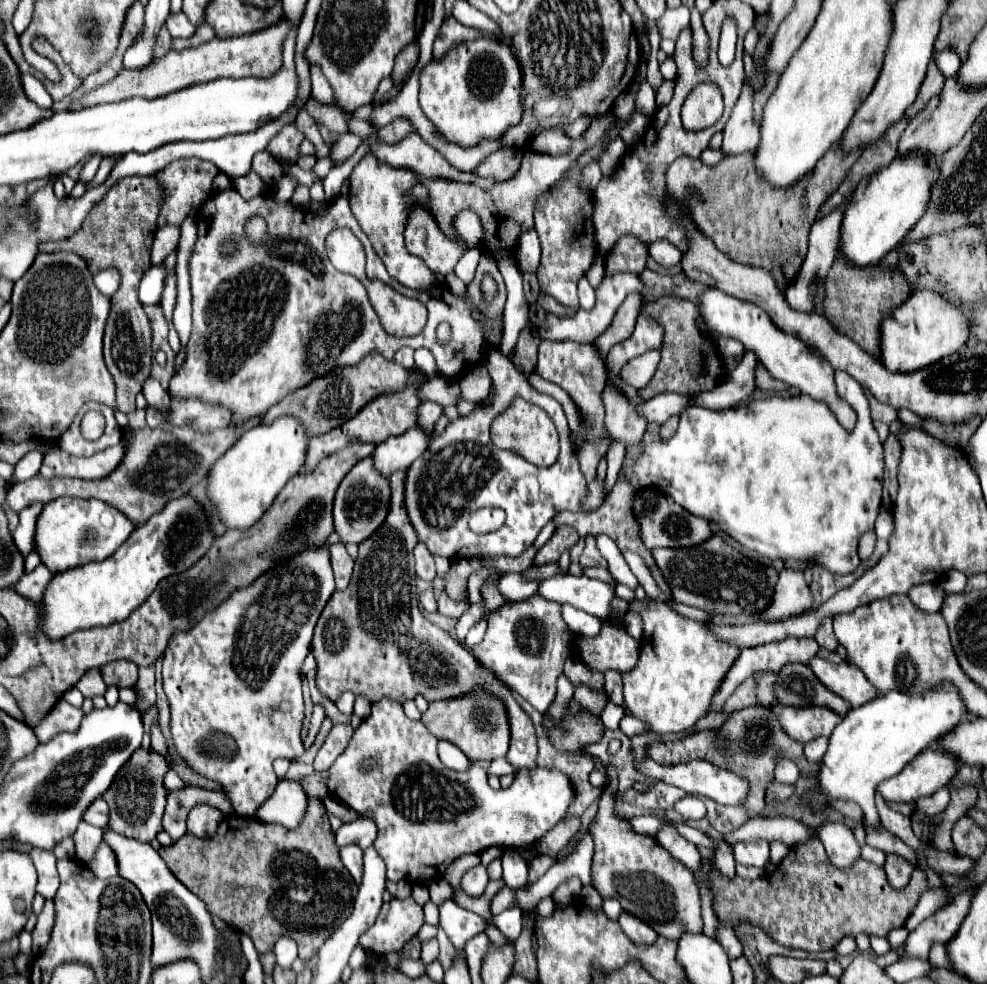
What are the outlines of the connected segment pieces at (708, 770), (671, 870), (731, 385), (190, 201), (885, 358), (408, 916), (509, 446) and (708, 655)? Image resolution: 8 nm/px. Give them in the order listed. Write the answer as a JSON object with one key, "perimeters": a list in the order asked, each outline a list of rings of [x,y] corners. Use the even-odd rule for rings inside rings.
{"perimeters":[[[[648,758],[644,761],[637,762],[636,768],[644,775],[684,789],[688,795],[706,797],[706,799],[712,799],[712,801],[716,801],[716,803],[720,803],[720,805],[740,805],[740,803],[746,799],[746,795],[750,793],[750,785],[748,785],[746,779],[734,775],[732,771],[718,769],[718,767],[714,767],[712,763],[708,763],[708,761],[704,761],[704,759],[702,759],[702,761],[696,759],[696,761],[688,761],[688,763],[664,767],[664,765],[658,765],[658,763]]],[[[612,765],[606,767],[610,785],[604,793],[604,799],[598,803],[598,813],[588,827],[592,839],[596,841],[592,857],[592,879],[594,887],[602,897],[614,897],[620,901],[624,911],[638,913],[648,925],[654,925],[658,935],[678,941],[682,933],[702,933],[702,915],[700,915],[700,893],[694,883],[692,873],[676,861],[656,839],[636,835],[630,829],[628,821],[614,817],[614,793],[618,791],[618,775]]],[[[746,351],[740,365],[732,373],[728,373],[718,387],[714,387],[708,393],[696,395],[694,405],[718,407],[722,411],[722,409],[730,409],[730,407],[738,405],[740,401],[748,399],[756,389],[756,383],[754,383],[756,365],[758,365],[756,353]]],[[[197,158],[179,159],[172,161],[166,169],[162,169],[160,173],[156,173],[158,181],[164,185],[166,189],[166,203],[162,205],[160,211],[160,219],[158,225],[182,225],[182,221],[194,213],[212,193],[212,181],[218,175],[218,167],[212,165],[208,161],[200,161]]],[[[914,291],[912,297],[896,307],[892,311],[890,317],[886,317],[882,321],[882,365],[888,371],[898,371],[898,373],[908,373],[908,371],[918,371],[930,363],[940,361],[942,357],[948,357],[952,353],[956,353],[970,337],[970,321],[964,317],[964,313],[960,309],[956,309],[956,305],[952,305],[950,301],[946,301],[944,297],[940,297],[938,293],[932,291]]],[[[412,897],[400,901],[392,899],[382,905],[376,923],[360,937],[360,947],[364,951],[386,955],[390,951],[402,951],[402,947],[418,933],[424,925],[422,907],[414,903]]],[[[516,399],[512,403],[512,409],[508,409],[498,419],[494,419],[492,443],[498,449],[520,453],[520,457],[524,457],[526,461],[532,461],[532,465],[536,465],[536,467],[552,467],[552,463],[556,463],[556,457],[560,451],[556,425],[548,417],[548,413],[544,413],[544,409],[540,409],[536,405],[532,407],[524,399]]],[[[648,603],[642,609],[644,634],[641,643],[638,665],[622,675],[624,681],[624,705],[632,711],[634,717],[646,721],[654,733],[678,733],[690,729],[702,715],[706,715],[712,697],[738,657],[738,649],[726,641],[720,641],[706,623],[686,619],[670,609],[666,603]]]]}

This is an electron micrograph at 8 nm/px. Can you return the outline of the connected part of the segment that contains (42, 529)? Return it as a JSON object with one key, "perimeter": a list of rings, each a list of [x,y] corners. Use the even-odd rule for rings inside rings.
{"perimeter":[[[60,497],[44,505],[42,515],[36,523],[36,549],[42,555],[42,563],[52,573],[62,573],[66,569],[86,565],[90,561],[102,561],[110,557],[136,529],[124,513],[112,509],[112,505],[94,499]]]}

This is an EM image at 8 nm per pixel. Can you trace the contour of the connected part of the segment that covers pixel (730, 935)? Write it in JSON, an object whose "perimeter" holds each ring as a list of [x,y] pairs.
{"perimeter":[[[720,925],[720,929],[718,929],[718,941],[726,949],[730,959],[742,957],[742,943],[740,943],[740,939],[734,935],[734,931],[730,927]]]}

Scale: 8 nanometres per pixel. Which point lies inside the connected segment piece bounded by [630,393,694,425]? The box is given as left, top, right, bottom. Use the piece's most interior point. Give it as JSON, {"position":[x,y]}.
{"position":[658,409]}

